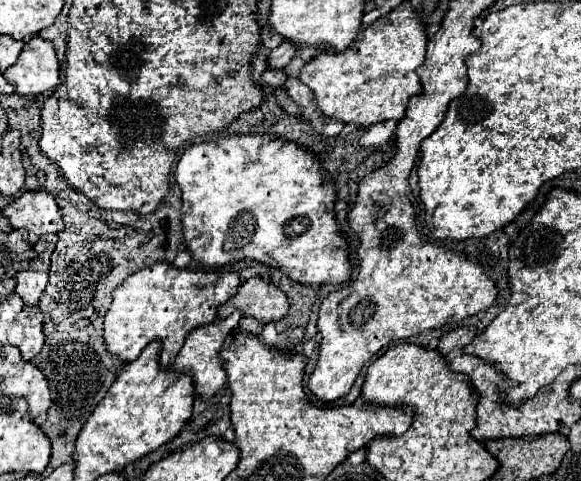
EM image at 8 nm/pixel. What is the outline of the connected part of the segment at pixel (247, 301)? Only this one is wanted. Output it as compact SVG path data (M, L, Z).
M251 278L243 282L233 298L219 306L219 318L227 318L233 310L253 316L265 324L277 322L289 310L289 298L271 280Z

